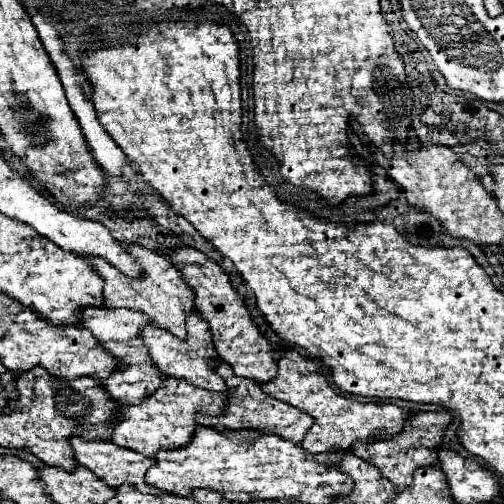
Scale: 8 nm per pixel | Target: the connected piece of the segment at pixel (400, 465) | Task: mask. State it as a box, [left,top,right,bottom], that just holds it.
[351,412,451,486]

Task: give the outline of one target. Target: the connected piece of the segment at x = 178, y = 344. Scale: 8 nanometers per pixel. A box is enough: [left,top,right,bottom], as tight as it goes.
[139,312,227,392]

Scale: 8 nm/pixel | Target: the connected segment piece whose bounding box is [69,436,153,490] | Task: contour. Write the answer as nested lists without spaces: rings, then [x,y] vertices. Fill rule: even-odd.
[[[71,436],[69,444],[73,448],[75,460],[79,464],[83,464],[85,468],[89,468],[95,476],[99,476],[99,480],[103,480],[107,486],[115,488],[115,486],[121,486],[121,484],[131,484],[137,490],[153,490],[153,488],[149,488],[143,482],[145,472],[153,464],[153,460],[149,456],[143,456],[143,454],[139,454],[135,450],[129,450],[129,448],[121,448],[121,446],[113,444],[113,442],[105,442],[105,440],[99,440],[99,442],[97,440],[83,440],[81,436]]]

